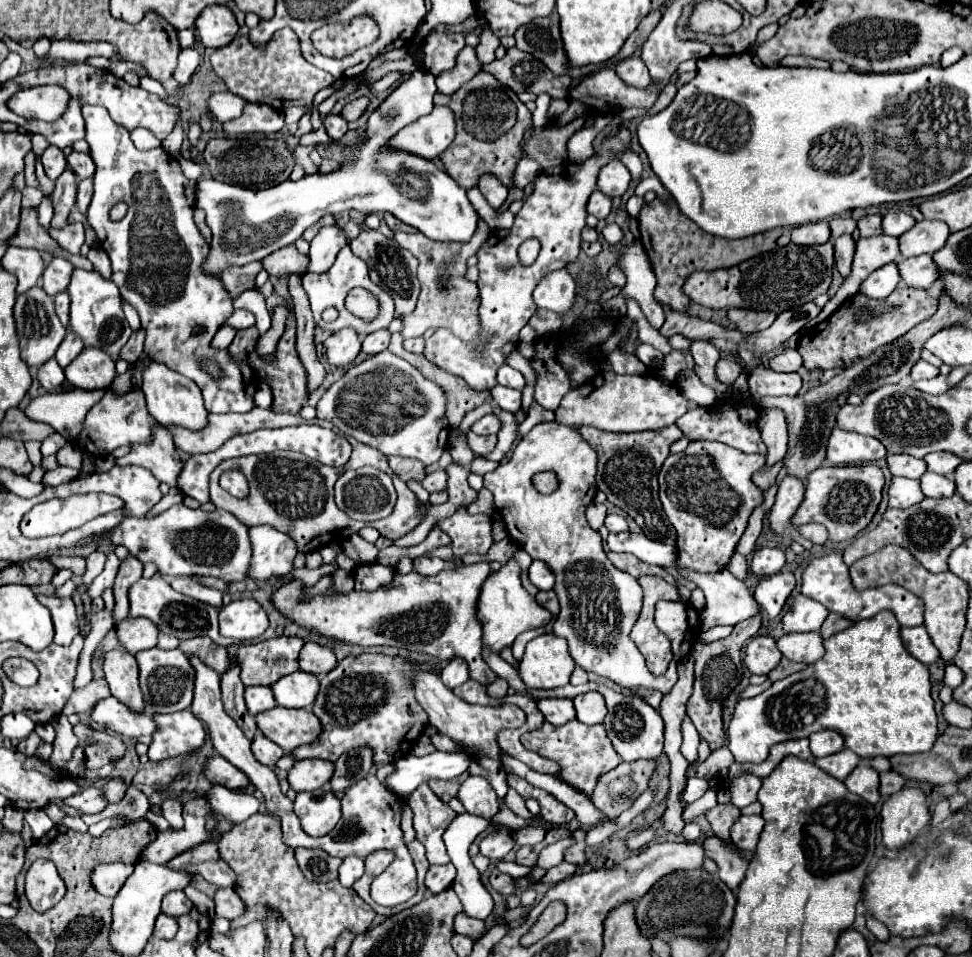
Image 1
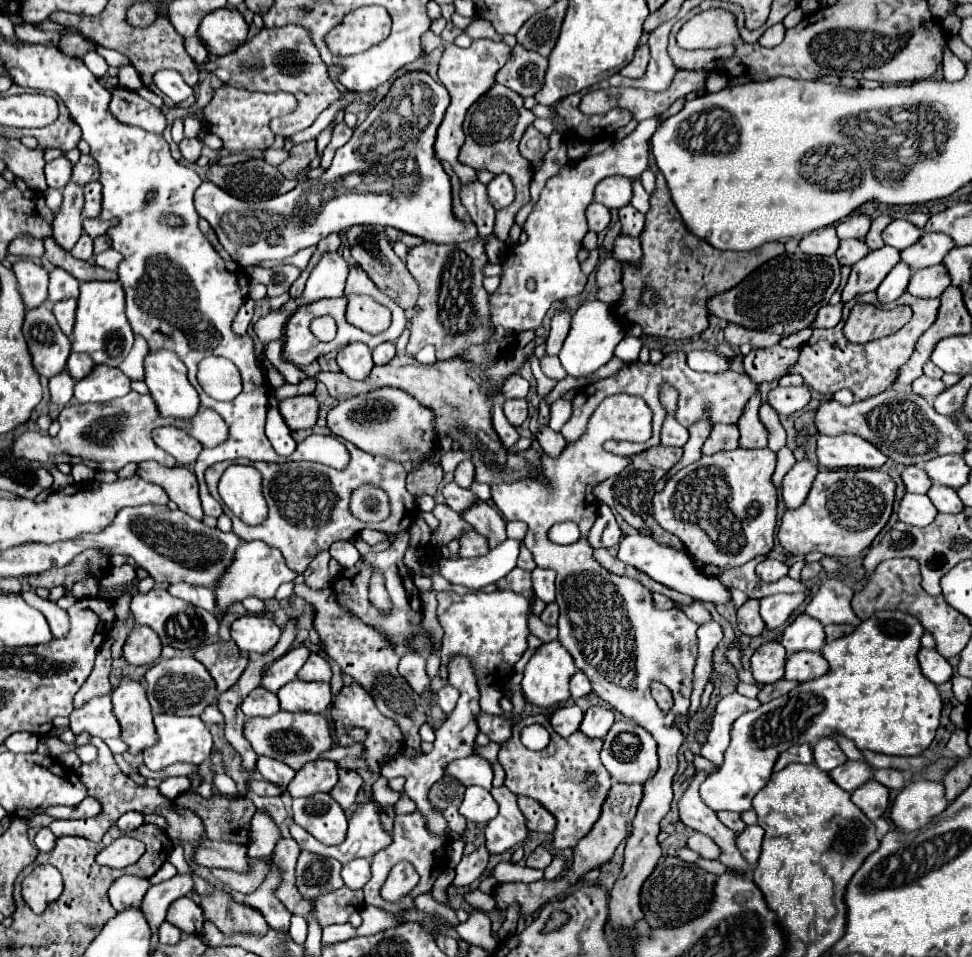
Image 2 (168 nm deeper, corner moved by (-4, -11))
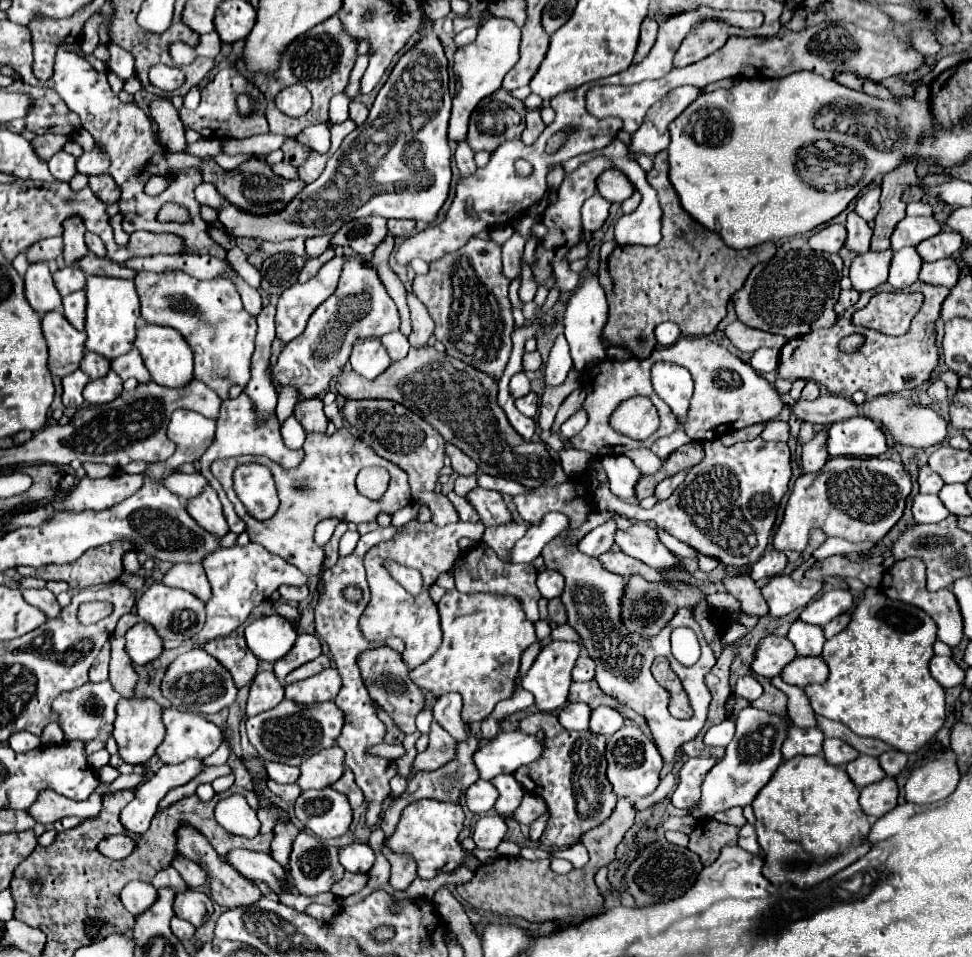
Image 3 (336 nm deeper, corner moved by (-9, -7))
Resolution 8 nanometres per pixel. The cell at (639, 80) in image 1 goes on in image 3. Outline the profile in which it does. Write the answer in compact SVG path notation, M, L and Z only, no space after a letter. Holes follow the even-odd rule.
M648 16L648 18L642 22L642 28L640 28L640 42L638 42L638 48L636 48L634 62L640 62L640 60L650 52L650 46L652 46L654 40L656 40L656 30L658 30L658 22Z

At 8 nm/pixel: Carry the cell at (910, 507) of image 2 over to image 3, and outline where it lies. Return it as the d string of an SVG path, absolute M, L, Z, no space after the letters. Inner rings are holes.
M918 494L912 504L912 514L918 524L932 524L942 522L950 512L934 494Z

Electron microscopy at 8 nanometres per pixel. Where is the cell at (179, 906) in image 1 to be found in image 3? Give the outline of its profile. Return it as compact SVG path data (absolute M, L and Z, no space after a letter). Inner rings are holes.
M186 890L186 892L180 892L174 896L174 912L178 918L182 918L198 928L212 916L214 902L204 892Z

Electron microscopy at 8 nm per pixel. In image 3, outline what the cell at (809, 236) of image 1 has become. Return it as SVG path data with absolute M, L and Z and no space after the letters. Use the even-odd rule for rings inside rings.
M828 224L828 226L820 228L808 242L814 250L838 252L846 242L846 228L844 228L844 224Z

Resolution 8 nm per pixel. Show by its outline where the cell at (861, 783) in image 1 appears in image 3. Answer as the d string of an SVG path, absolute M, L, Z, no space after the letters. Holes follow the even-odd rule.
M884 778L860 790L860 806L870 816L884 816L898 804L898 786L894 778Z

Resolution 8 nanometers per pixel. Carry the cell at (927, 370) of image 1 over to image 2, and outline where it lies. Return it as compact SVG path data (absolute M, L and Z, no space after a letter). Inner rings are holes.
M919 376L919 378L913 382L913 392L919 394L919 396L923 396L923 398L927 398L927 400L935 398L943 388L945 388L945 386L943 386L941 380L933 380L933 378L929 378L929 376Z

